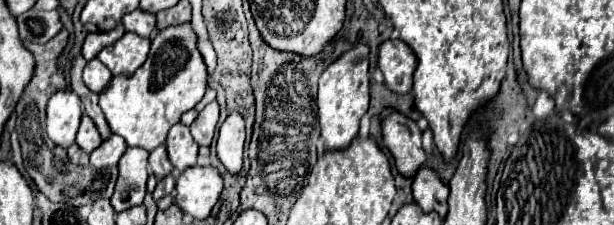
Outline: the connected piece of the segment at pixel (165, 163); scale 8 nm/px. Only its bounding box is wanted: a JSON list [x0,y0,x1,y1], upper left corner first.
[150,145,174,181]

